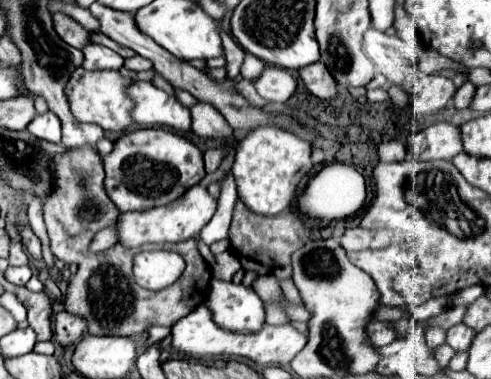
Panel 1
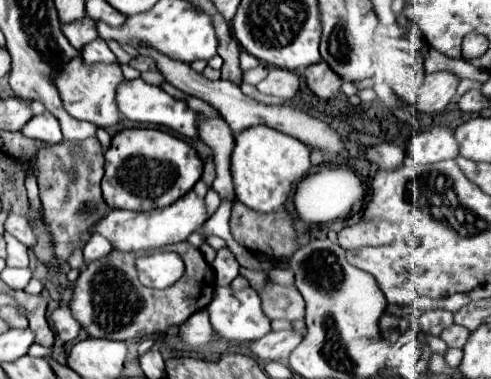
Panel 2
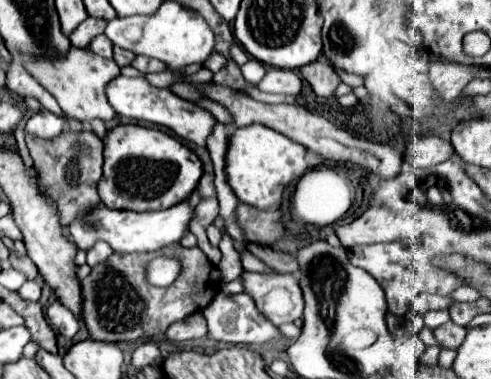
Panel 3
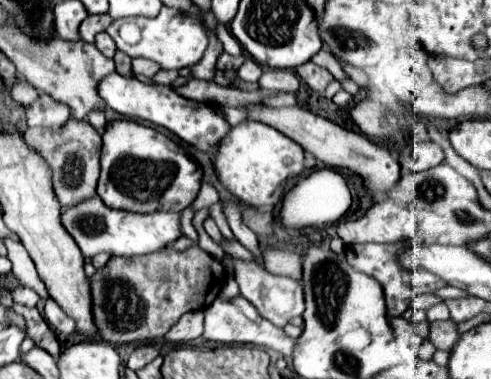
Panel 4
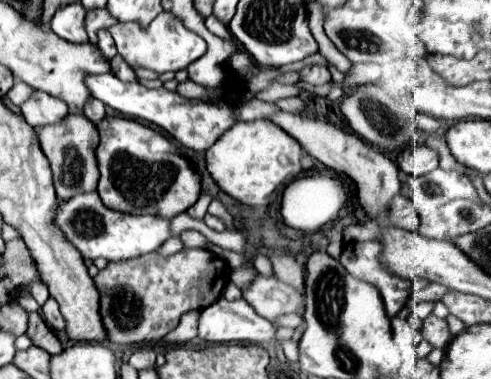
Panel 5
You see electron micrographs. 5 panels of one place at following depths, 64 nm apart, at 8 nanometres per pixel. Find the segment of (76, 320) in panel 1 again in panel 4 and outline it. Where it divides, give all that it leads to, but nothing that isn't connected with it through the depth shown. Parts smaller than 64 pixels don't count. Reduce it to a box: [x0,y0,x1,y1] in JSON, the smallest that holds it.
[44,298,76,336]

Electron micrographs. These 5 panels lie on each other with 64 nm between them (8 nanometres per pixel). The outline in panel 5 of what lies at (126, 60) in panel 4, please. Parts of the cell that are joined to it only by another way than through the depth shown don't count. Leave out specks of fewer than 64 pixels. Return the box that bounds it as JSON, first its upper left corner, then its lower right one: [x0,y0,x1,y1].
[110,54,136,82]

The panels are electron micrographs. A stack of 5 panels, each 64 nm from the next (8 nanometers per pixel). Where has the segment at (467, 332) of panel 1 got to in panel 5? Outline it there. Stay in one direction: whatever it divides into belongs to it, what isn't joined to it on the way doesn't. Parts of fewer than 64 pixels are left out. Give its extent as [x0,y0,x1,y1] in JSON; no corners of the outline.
[422,314,454,350]

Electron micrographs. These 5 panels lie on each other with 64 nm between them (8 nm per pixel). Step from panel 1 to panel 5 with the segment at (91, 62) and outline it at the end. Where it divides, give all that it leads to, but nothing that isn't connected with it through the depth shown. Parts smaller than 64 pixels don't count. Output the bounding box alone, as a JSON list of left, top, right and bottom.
[98,30,116,60]

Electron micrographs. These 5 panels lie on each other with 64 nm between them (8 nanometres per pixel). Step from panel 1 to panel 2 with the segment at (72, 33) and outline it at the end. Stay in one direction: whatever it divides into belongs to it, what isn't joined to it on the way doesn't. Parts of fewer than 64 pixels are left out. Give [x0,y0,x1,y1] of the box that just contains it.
[62,18,98,50]

